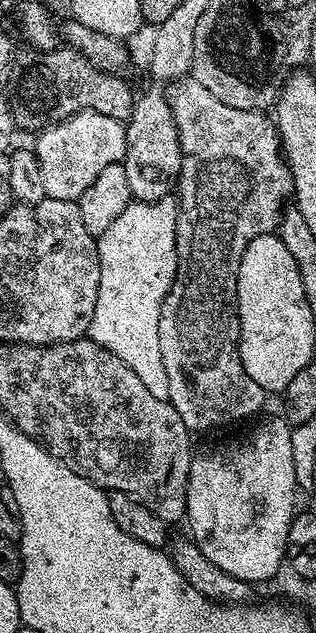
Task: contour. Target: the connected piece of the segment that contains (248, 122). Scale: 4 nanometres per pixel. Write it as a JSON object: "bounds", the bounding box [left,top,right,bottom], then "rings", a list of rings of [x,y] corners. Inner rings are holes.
{"bounds":[160,76,294,432],"rings":[[[187,76],[175,81],[169,87],[168,97],[172,116],[176,120],[176,128],[180,136],[180,148],[182,149],[182,175],[178,178],[176,197],[178,200],[178,215],[176,216],[176,256],[178,267],[176,276],[172,280],[169,292],[164,296],[164,304],[160,308],[160,356],[164,360],[164,372],[168,372],[168,401],[180,412],[180,420],[184,420],[186,429],[191,432],[197,430],[214,430],[217,426],[226,426],[229,422],[238,422],[241,418],[250,418],[268,398],[267,391],[260,388],[260,384],[253,382],[244,372],[244,364],[238,355],[238,269],[240,260],[244,256],[244,248],[256,240],[256,236],[271,233],[275,229],[276,219],[281,215],[288,199],[294,193],[294,177],[290,174],[282,150],[282,139],[278,135],[278,127],[275,119],[269,113],[261,110],[241,110],[240,108],[228,108],[204,84],[200,84]]]}

